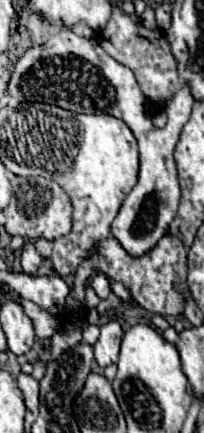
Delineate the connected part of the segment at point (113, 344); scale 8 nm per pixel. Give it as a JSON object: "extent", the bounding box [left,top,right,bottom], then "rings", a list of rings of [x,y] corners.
{"extent":[94,322,122,368],"rings":[[[108,322],[100,328],[100,338],[94,344],[96,362],[100,368],[106,368],[106,366],[118,362],[120,340],[122,340],[122,328],[118,322]]]}

